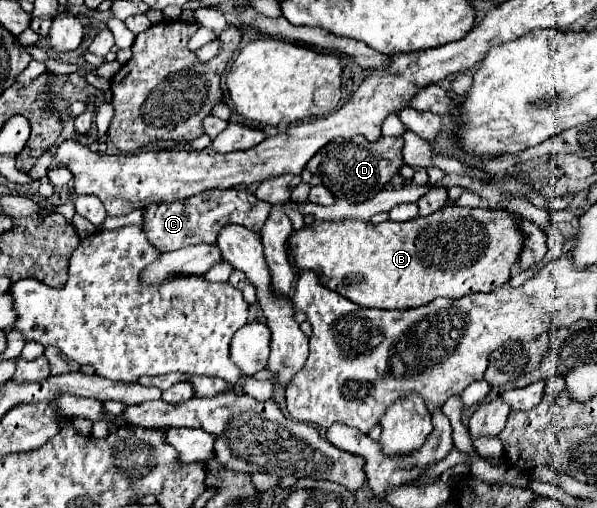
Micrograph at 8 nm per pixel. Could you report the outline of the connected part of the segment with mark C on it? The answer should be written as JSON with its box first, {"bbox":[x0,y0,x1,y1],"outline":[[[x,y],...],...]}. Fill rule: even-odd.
{"bbox":[143,188,271,254],"outline":[[[213,188],[205,190],[197,196],[171,202],[171,204],[153,204],[143,208],[143,232],[151,246],[155,246],[161,254],[179,250],[183,246],[196,244],[217,244],[217,230],[227,224],[239,224],[247,230],[259,232],[271,212],[269,202],[261,202],[247,188]]]}

